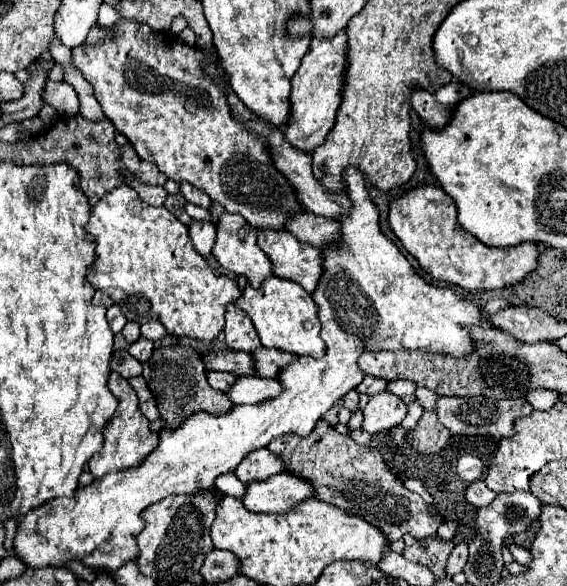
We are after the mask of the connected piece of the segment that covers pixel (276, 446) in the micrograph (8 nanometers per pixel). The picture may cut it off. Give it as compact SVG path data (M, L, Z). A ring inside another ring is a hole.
M319 419L317 427L311 431L311 435L307 437L299 437L295 433L285 433L279 435L277 439L273 439L273 443L269 443L271 451L277 451L283 455L285 463L289 463L289 471L293 471L295 475L301 475L305 479L309 479L315 485L315 497L325 501L325 503L335 503L337 507L343 507L345 511L363 517L365 521L373 523L375 527L381 527L381 531L385 531L389 535L389 541L397 541L401 539L405 533L411 533L415 539L425 539L425 537L433 537L437 535L439 525L445 521L441 513L433 515L429 511L429 505L423 501L421 495L409 491L391 471L389 467L383 463L383 457L377 449L373 447L361 447L357 445L351 437L341 435L335 427L331 427L325 419Z

